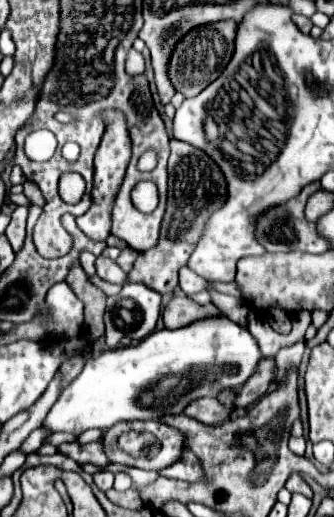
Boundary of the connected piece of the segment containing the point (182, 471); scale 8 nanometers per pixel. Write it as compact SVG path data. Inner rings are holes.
M186 449L186 459L178 459L178 463L172 463L170 467L164 467L160 471L162 477L168 479L182 479L182 481L198 481L202 477L202 465L198 461L198 457Z

